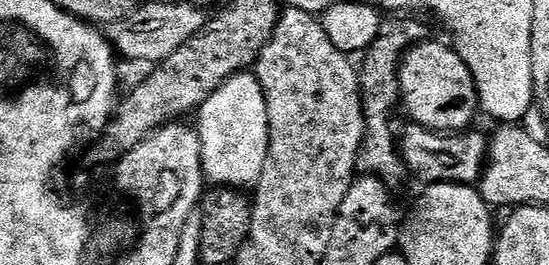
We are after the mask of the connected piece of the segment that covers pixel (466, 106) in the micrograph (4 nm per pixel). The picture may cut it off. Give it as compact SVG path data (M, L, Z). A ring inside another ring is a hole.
M427 39L413 45L400 62L400 97L415 124L445 135L467 130L480 109L474 79L455 48Z

